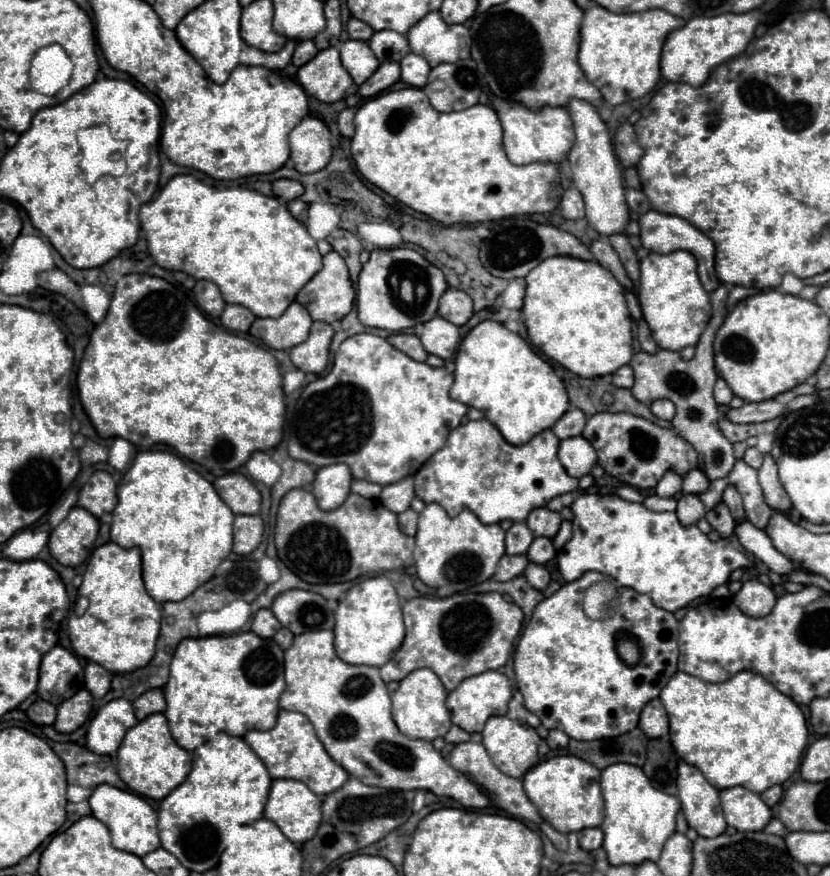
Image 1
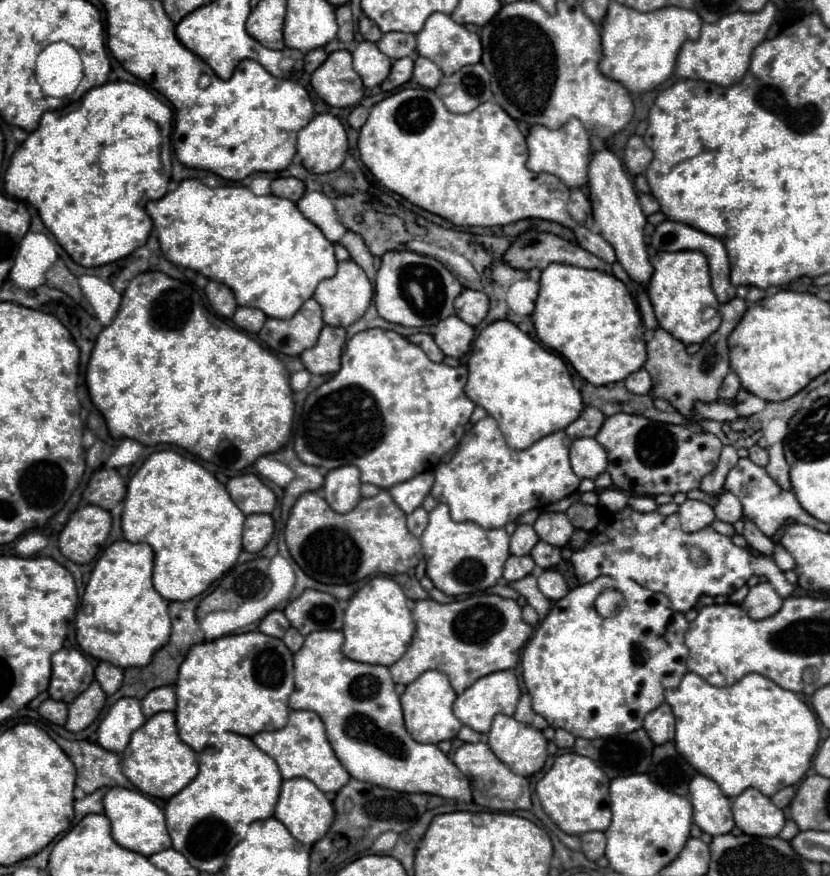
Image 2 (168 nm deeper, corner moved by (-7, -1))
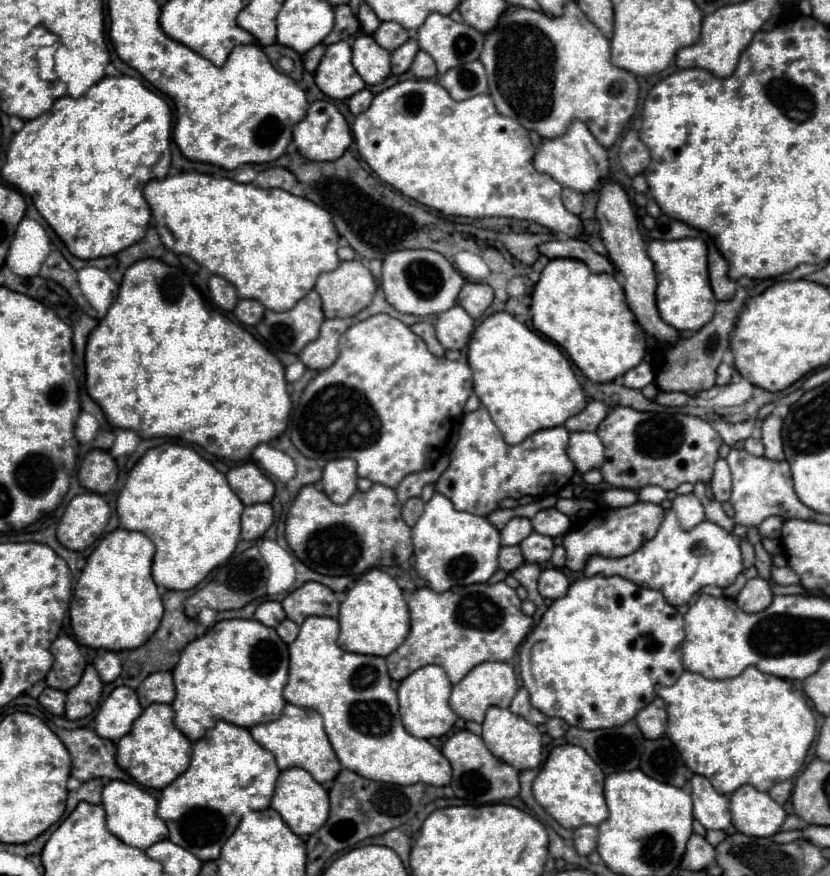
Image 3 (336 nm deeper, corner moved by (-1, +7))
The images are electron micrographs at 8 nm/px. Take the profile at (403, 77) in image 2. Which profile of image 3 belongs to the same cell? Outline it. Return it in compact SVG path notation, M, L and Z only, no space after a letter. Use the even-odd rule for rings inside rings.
M410 38L408 42L404 42L398 50L392 52L392 74L402 74L410 68L416 52L420 50L418 42L414 38Z

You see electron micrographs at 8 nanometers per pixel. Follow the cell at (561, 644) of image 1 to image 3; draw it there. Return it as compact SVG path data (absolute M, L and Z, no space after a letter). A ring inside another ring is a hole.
M592 576L592 578L582 578L582 580L576 580L568 594L564 598L558 598L550 604L550 608L546 610L546 614L542 616L540 624L532 630L532 634L524 640L524 644L520 646L520 678L522 678L522 684L524 688L528 690L530 694L530 702L534 708L538 708L540 712L544 712L546 716L556 716L556 718L562 718L566 720L570 726L578 726L578 728L584 728L584 730L598 730L598 728L614 728L614 726L622 726L626 724L628 720L632 720L636 716L636 712L642 708L642 706L648 706L652 700L654 700L654 676L658 676L658 684L674 684L680 674L684 672L684 666L682 666L682 642L684 642L684 622L682 622L682 616L676 612L674 606L670 606L662 592L658 590L650 590L650 588L642 588L622 576Z

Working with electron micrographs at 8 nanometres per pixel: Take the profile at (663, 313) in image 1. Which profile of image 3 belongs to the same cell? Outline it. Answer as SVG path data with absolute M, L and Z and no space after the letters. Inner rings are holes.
M680 238L680 240L652 240L648 244L648 256L654 262L658 290L656 302L660 316L676 330L700 330L714 316L716 298L708 280L708 244L704 238Z

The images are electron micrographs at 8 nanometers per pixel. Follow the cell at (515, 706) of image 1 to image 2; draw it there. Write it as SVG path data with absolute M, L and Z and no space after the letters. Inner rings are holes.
M522 694L522 698L520 698L520 704L518 704L518 708L516 708L514 718L516 718L518 722L524 722L524 724L534 726L534 728L538 728L538 730L544 730L544 728L548 726L548 724L546 724L546 720L544 720L542 716L538 716L538 714L532 710L530 694Z

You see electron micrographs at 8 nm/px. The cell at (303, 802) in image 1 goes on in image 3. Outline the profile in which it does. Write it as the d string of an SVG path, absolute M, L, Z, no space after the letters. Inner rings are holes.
M288 768L280 772L276 782L276 792L272 796L272 808L284 818L284 822L290 826L290 830L298 836L310 836L326 822L330 812L330 800L328 792L318 784L304 768Z

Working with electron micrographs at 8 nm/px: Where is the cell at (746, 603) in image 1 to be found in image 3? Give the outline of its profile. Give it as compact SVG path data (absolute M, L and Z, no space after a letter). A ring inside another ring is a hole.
M752 578L752 580L746 582L742 592L738 594L736 604L744 612L762 612L764 608L770 606L772 598L774 598L774 594L772 594L770 584L762 578Z

